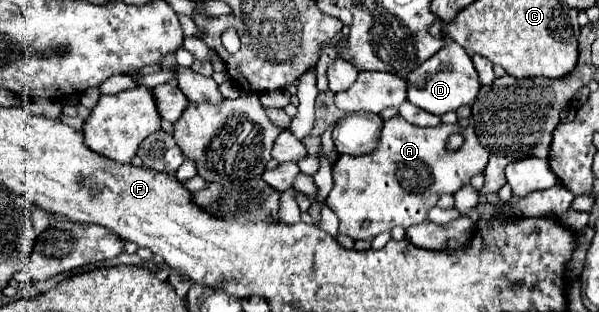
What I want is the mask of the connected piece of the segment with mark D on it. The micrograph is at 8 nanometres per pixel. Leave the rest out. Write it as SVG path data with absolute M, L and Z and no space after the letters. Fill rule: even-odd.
M449 41L441 51L437 51L437 55L433 55L427 63L409 73L407 85L407 101L433 115L443 115L447 111L457 111L463 105L471 105L481 87L471 57L459 43L453 41Z

